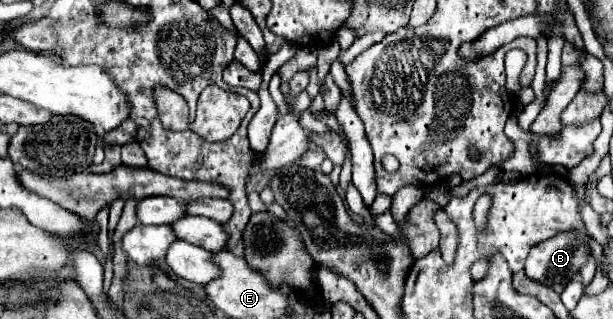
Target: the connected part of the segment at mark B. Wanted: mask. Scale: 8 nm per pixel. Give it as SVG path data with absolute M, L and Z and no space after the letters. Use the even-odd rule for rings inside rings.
M567 230L567 232L559 232L553 238L537 244L535 248L531 248L529 256L527 256L527 264L525 264L525 272L529 278L553 288L557 294L563 292L563 288L577 278L581 266L587 262L589 256L589 244L591 244L591 236L585 232L577 232L577 230Z

